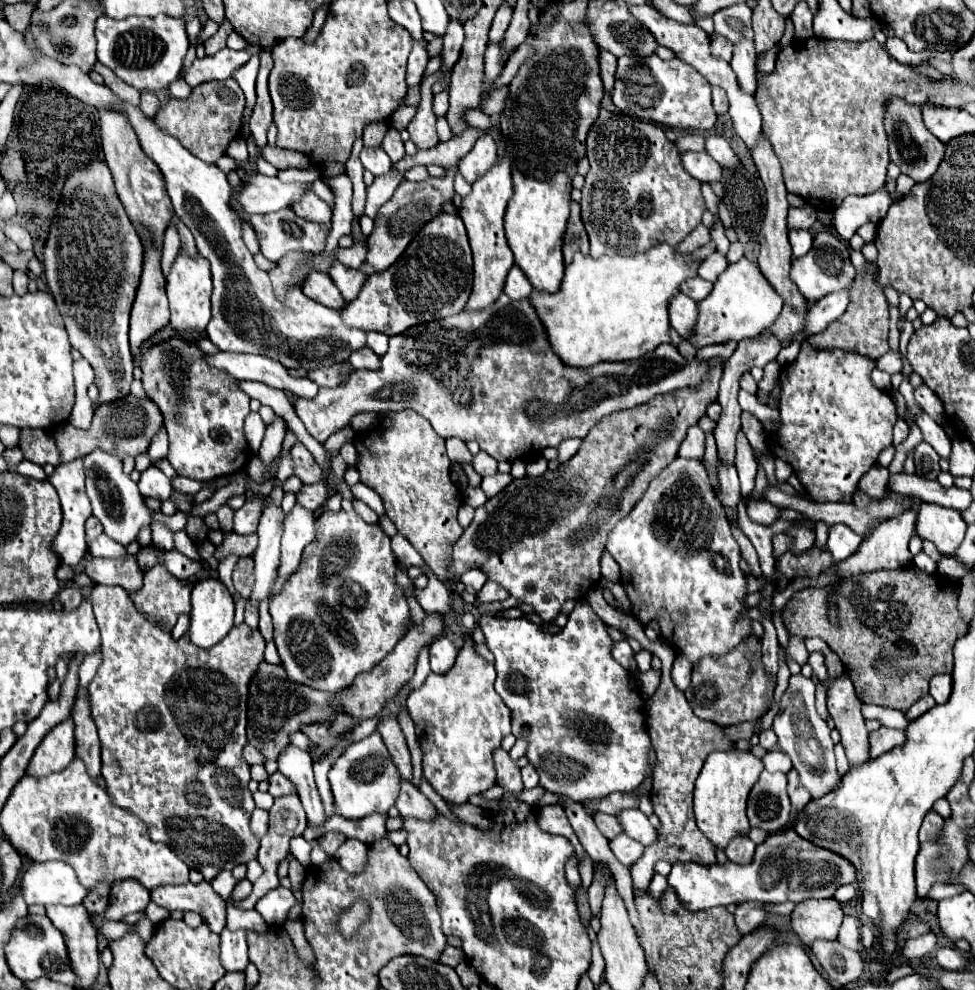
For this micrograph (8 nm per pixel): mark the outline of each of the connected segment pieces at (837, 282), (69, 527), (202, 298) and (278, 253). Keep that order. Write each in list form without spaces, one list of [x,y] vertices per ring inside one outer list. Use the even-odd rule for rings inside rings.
[[[831,231],[817,233],[813,239],[813,249],[805,257],[795,259],[791,267],[791,281],[799,287],[799,291],[807,301],[819,301],[821,297],[833,291],[845,289],[853,281],[853,277],[855,277],[855,269],[849,261],[849,247],[843,239],[839,239]]]
[[[75,459],[73,463],[61,463],[55,469],[55,473],[49,477],[49,481],[55,485],[59,499],[61,499],[61,507],[63,507],[63,525],[61,525],[61,531],[57,533],[57,537],[53,541],[53,551],[59,555],[63,565],[75,567],[87,553],[85,521],[91,515],[91,505],[89,505],[89,499],[85,495],[85,471],[83,471],[81,459]]]
[[[179,251],[175,263],[171,265],[171,271],[167,275],[167,297],[169,297],[169,309],[171,309],[171,325],[177,331],[205,331],[209,319],[211,319],[211,271],[209,261],[205,261],[201,255],[187,255]]]
[[[281,209],[275,213],[265,213],[265,215],[251,215],[251,225],[257,231],[259,243],[261,243],[261,253],[277,263],[281,257],[285,257],[291,251],[305,251],[305,253],[321,253],[329,235],[329,229],[325,225],[319,223],[311,223],[305,221],[301,217],[297,217],[291,209]]]

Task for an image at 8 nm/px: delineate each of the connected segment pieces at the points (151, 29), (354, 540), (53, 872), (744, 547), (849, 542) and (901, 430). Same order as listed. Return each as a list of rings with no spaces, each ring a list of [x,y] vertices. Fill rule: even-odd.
[[[157,15],[157,17],[127,17],[127,19],[109,19],[99,17],[95,25],[95,37],[97,37],[97,59],[105,67],[109,67],[119,79],[129,83],[131,87],[139,91],[159,91],[167,87],[171,81],[175,81],[183,69],[183,57],[189,49],[187,39],[187,21],[185,17],[169,17],[169,15]]]
[[[339,511],[339,513],[323,513],[317,519],[317,537],[315,537],[315,541],[309,547],[305,547],[303,557],[301,557],[301,563],[299,563],[299,569],[285,581],[283,591],[277,597],[271,599],[269,613],[273,617],[275,645],[277,645],[281,663],[287,669],[287,675],[293,681],[303,683],[303,685],[309,685],[313,689],[321,689],[321,691],[341,691],[341,689],[347,689],[355,681],[355,677],[359,673],[367,673],[369,669],[373,669],[399,643],[399,639],[403,637],[403,623],[409,617],[409,607],[407,607],[405,595],[395,585],[395,555],[391,551],[389,537],[379,529],[379,525],[365,523],[355,511],[351,511],[351,513],[345,513],[345,511]]]
[[[45,861],[45,863],[31,863],[27,867],[27,871],[23,873],[23,879],[21,879],[21,893],[27,901],[27,905],[79,905],[83,903],[83,899],[87,897],[89,889],[85,889],[79,881],[77,881],[77,875],[73,873],[73,867],[69,867],[67,863],[63,861]]]
[[[735,527],[731,529],[731,532],[740,547],[742,558],[746,560],[751,569],[752,576],[760,577],[762,575],[762,570],[756,550],[750,540],[739,529],[735,529]]]
[[[833,525],[829,529],[829,539],[827,539],[827,549],[833,555],[835,563],[845,561],[847,557],[851,557],[859,545],[861,545],[863,537],[859,537],[857,533],[853,533],[847,525]]]
[[[899,419],[899,421],[895,423],[895,427],[893,427],[893,445],[895,445],[895,447],[901,445],[901,443],[907,439],[907,435],[909,435],[909,427],[907,427],[907,423],[905,423],[903,419]]]

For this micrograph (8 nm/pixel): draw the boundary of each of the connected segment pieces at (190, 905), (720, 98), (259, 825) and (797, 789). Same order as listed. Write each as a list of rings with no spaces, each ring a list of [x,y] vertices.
[[[207,881],[199,885],[165,885],[151,891],[151,901],[167,911],[195,911],[203,917],[205,925],[213,933],[221,933],[225,929],[225,901],[211,889]]]
[[[713,87],[713,107],[715,107],[715,113],[717,113],[717,115],[727,113],[727,109],[729,109],[727,93],[725,93],[721,87]]]
[[[255,809],[251,815],[251,831],[255,833],[255,837],[263,837],[267,833],[267,821],[269,821],[269,813],[263,809]]]
[[[791,769],[791,771],[789,771],[789,785],[787,785],[787,789],[789,789],[791,805],[795,807],[795,811],[805,809],[805,805],[811,801],[811,797],[809,797],[809,793],[805,793],[805,789],[801,787],[801,783],[799,783],[799,779],[797,779],[797,771],[795,771],[795,769]]]

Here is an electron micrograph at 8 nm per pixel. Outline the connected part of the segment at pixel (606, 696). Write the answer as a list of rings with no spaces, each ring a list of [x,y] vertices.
[[[577,603],[569,613],[567,625],[557,635],[543,633],[541,627],[525,617],[499,619],[495,615],[483,615],[479,625],[485,633],[487,647],[495,655],[495,691],[511,709],[513,735],[519,735],[523,725],[529,727],[527,759],[541,777],[539,785],[553,793],[563,793],[577,803],[639,787],[647,773],[647,753],[651,747],[641,699],[629,673],[611,657],[613,639],[589,603]]]

